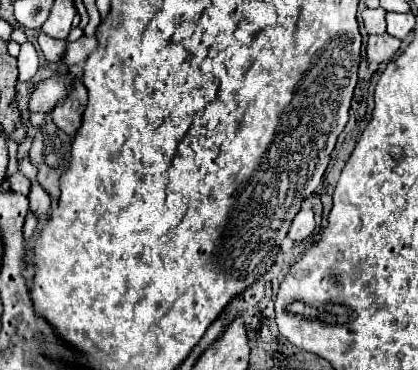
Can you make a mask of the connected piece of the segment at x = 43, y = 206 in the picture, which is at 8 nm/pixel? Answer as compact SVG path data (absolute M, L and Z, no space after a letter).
M32 179L30 193L28 193L28 201L30 201L32 213L34 213L40 221L48 219L48 213L50 213L50 197L48 197L48 193L42 189L42 185L38 185L36 179Z

